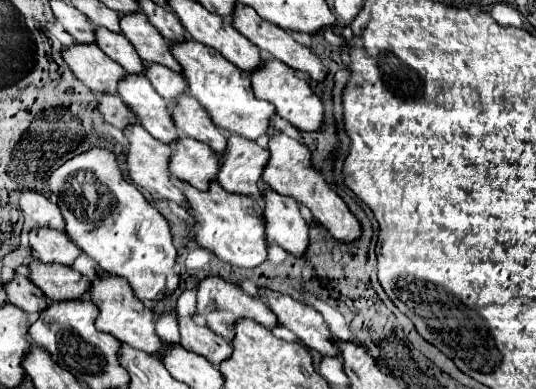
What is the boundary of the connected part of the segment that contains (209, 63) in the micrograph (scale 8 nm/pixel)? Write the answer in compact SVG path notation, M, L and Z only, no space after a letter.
M186 40L178 42L178 46L172 44L174 56L178 56L178 62L182 62L184 68L184 78L188 80L188 92L210 112L212 122L228 132L240 134L248 140L258 140L262 136L270 136L272 128L272 116L274 116L274 106L266 100L258 100L252 92L250 86L250 76L226 58L218 54L216 50L210 50L208 46Z

